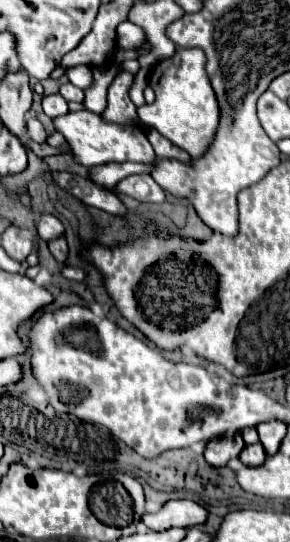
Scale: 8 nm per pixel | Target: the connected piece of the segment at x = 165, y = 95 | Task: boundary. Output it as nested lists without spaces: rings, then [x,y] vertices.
[[[176,49],[174,57],[158,63],[152,69],[150,87],[156,93],[156,101],[152,105],[138,107],[138,119],[144,127],[152,127],[162,133],[174,145],[184,149],[192,159],[198,159],[206,153],[220,119],[216,95],[204,65],[206,57],[200,49]]]

